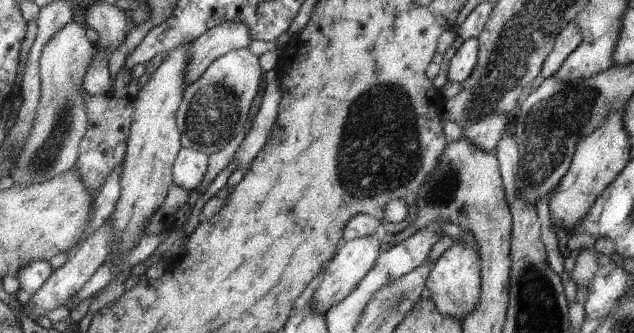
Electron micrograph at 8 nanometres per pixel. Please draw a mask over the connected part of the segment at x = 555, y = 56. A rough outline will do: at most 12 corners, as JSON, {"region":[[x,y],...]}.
{"region":[[572,21],[555,40],[542,76],[554,77],[564,60],[582,44],[582,30]]}

